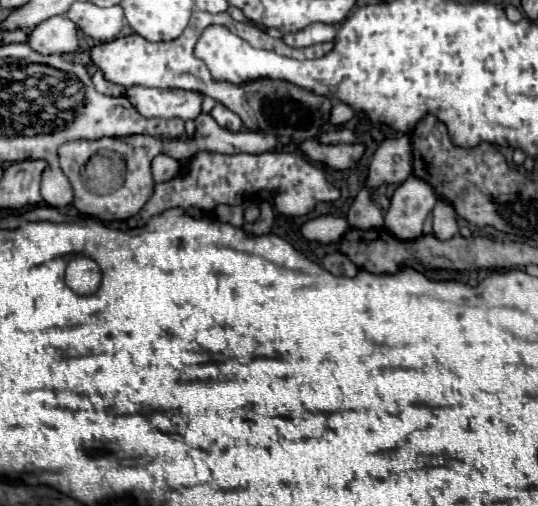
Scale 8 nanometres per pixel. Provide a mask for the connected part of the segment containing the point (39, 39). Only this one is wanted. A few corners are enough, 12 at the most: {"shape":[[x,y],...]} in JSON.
{"shape":[[52,16],[28,32],[38,54],[78,50],[76,24]]}

